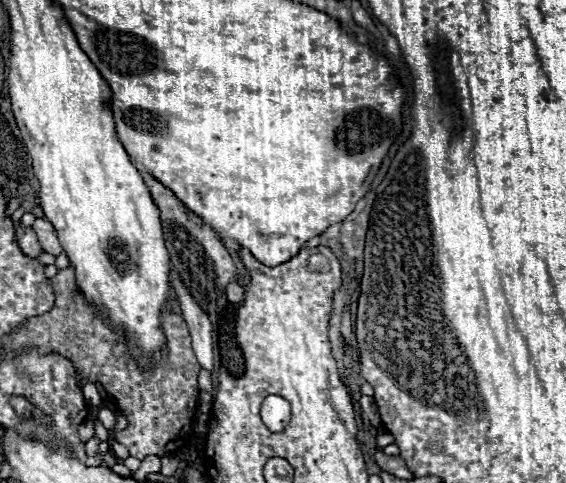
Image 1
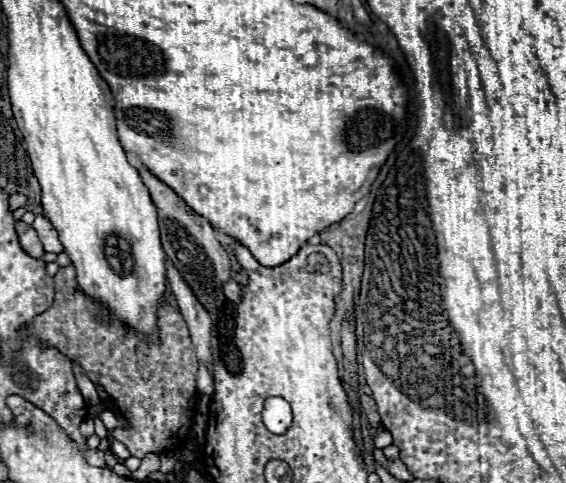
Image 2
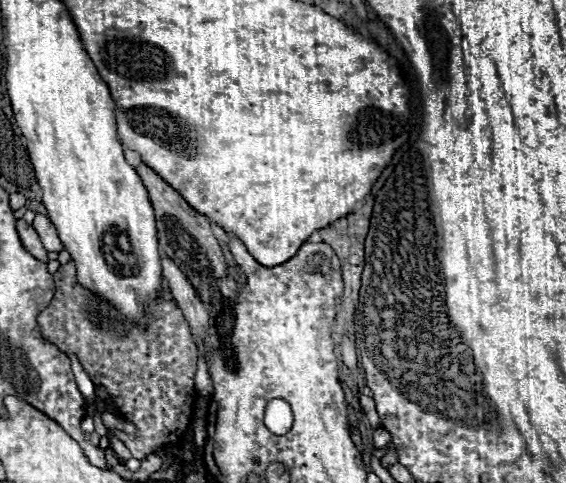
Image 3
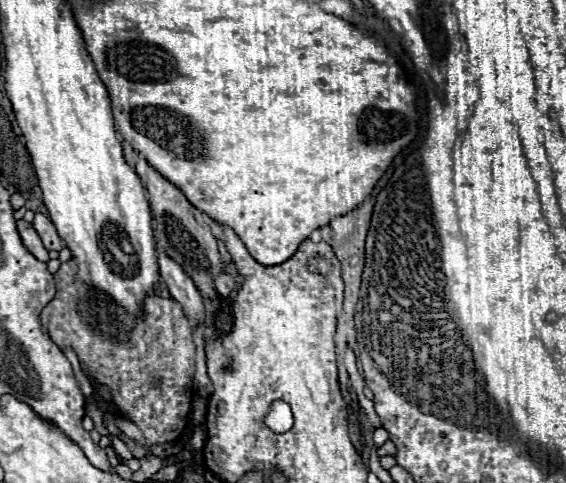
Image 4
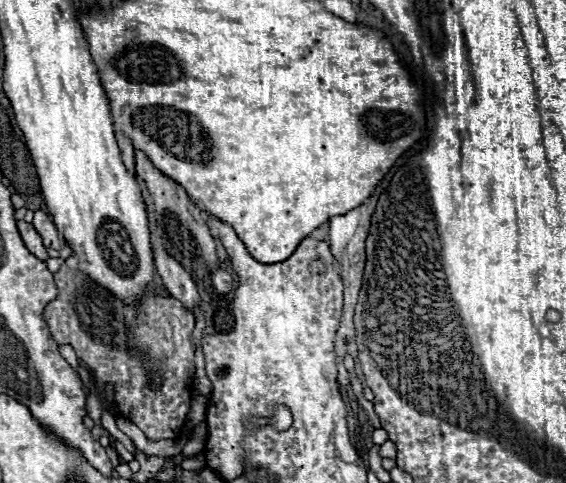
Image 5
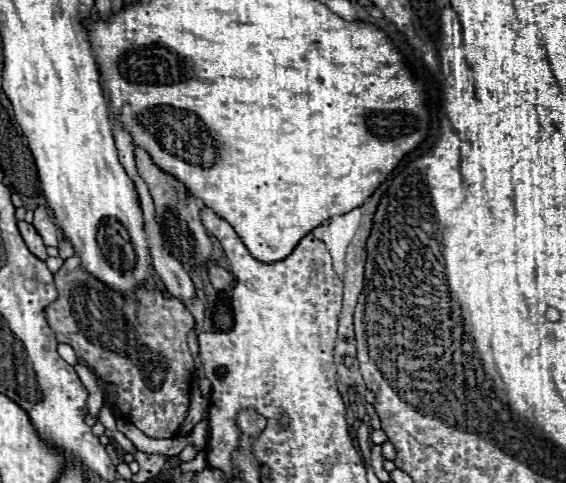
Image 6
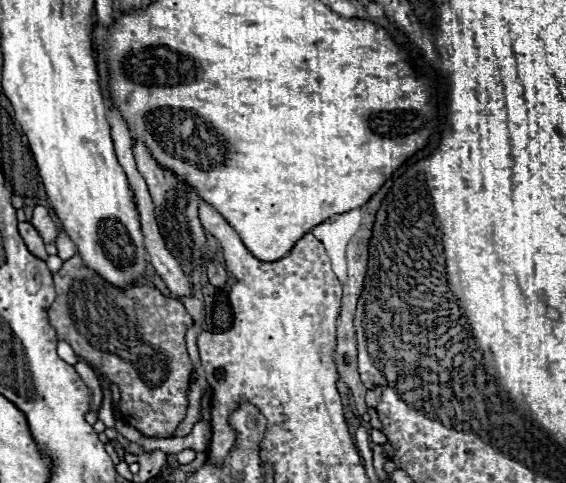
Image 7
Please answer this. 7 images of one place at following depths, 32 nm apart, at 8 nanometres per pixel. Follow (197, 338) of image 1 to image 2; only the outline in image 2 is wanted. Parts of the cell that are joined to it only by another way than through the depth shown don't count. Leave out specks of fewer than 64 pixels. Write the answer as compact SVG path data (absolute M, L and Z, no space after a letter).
M170 262L166 264L166 278L178 300L180 312L188 324L196 356L208 370L212 370L212 348L210 348L210 338L212 338L210 328L212 326L210 326L208 312L200 306L200 302L196 302L192 290L188 290L188 284L180 278L180 272Z

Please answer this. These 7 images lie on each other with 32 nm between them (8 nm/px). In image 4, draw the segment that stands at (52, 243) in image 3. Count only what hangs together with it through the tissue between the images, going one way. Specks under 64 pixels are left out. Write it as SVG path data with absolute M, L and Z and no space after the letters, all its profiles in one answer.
M38 212L32 224L34 224L36 232L40 234L40 238L42 238L44 246L46 246L48 250L62 250L62 248L64 248L62 240L60 240L60 238L58 238L58 234L56 234L54 224L52 224L44 214L40 214L40 212Z

